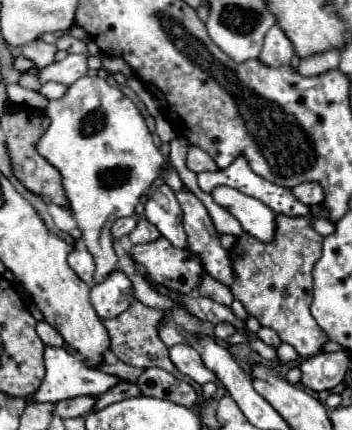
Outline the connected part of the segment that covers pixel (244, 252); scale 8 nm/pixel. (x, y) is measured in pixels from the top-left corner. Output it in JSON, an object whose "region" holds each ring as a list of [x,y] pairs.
{"region":[[[276,214],[276,232],[274,240],[264,244],[250,234],[236,238],[236,244],[230,248],[230,260],[234,270],[234,282],[230,290],[236,300],[254,316],[262,326],[272,328],[282,342],[296,348],[302,358],[316,356],[328,336],[310,314],[312,304],[312,268],[322,256],[322,236],[312,228],[312,216],[284,216]]]}

